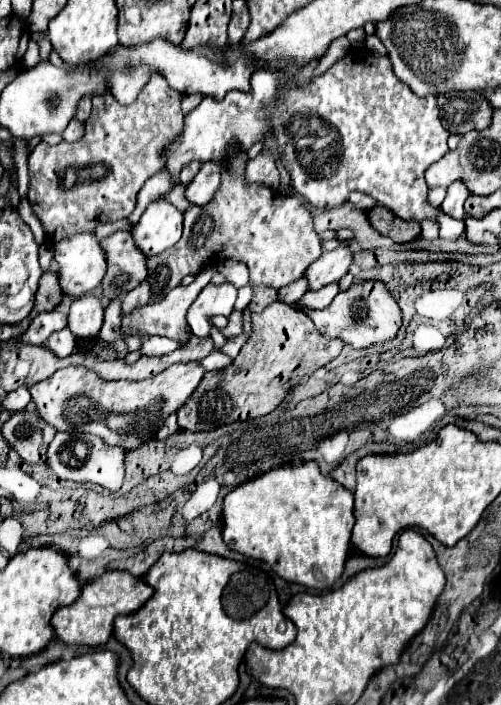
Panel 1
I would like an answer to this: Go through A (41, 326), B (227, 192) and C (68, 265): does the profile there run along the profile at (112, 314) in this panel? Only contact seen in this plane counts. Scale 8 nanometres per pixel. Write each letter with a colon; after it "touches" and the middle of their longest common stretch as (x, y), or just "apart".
A: apart
B: touches (120, 307)
C: apart

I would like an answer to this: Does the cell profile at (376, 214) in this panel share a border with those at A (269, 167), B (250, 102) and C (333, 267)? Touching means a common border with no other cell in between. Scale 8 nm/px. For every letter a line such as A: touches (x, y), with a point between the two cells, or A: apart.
A: apart
B: touches (395, 214)
C: apart

